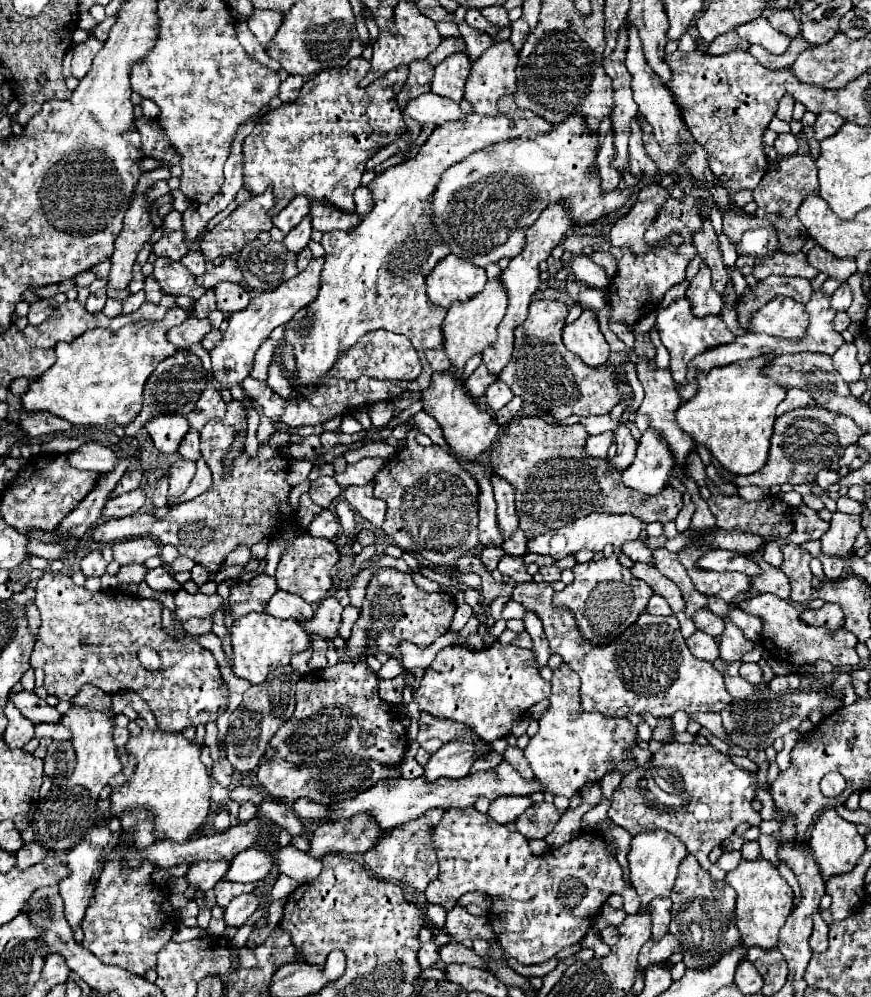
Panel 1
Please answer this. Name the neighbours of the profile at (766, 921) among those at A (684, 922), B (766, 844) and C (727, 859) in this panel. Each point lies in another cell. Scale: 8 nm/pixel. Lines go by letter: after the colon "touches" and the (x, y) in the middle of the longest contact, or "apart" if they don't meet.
A: touches (735, 908)
B: touches (767, 859)
C: touches (736, 866)

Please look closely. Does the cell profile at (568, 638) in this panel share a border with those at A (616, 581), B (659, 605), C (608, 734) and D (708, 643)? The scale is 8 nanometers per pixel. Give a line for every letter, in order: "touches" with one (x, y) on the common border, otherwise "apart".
A: touches (579, 629)
B: touches (657, 615)
C: touches (580, 696)
D: touches (693, 654)

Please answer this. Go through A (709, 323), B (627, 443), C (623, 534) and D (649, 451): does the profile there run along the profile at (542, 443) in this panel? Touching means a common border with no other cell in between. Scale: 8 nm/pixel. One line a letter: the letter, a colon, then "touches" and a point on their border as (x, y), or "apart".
A: apart
B: touches (615, 467)
C: touches (600, 512)
D: touches (639, 490)

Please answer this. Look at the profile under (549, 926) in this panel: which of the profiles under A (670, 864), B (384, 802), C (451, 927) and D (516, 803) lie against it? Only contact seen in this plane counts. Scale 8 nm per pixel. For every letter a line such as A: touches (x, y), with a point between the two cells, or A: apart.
A: touches (638, 896)
B: touches (459, 808)
C: touches (490, 925)
D: touches (497, 822)

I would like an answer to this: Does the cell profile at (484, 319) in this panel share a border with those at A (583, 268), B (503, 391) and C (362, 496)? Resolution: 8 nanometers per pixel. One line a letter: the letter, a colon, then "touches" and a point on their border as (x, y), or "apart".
A: apart
B: apart
C: apart

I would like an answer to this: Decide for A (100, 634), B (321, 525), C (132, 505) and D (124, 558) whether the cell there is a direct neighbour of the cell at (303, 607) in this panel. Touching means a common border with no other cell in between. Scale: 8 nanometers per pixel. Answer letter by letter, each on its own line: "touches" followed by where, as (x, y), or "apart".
A: apart
B: apart
C: apart
D: apart

